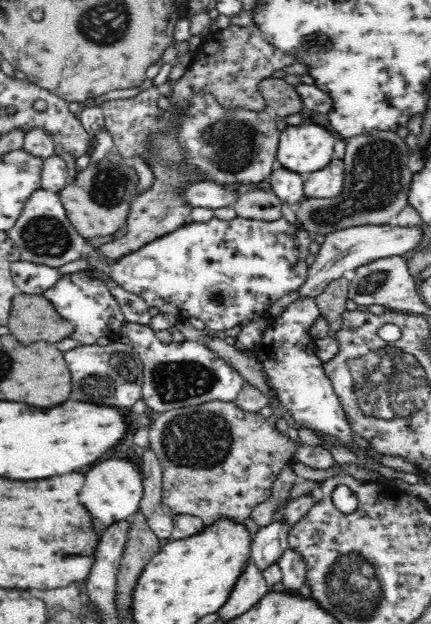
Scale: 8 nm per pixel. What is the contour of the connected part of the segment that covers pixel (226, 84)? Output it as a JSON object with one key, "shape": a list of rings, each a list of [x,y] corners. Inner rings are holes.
{"shape":[[[255,23],[248,26],[230,25],[217,32],[208,32],[203,44],[194,51],[191,67],[174,83],[172,101],[182,101],[182,107],[185,107],[185,101],[193,93],[208,91],[223,107],[263,111],[267,107],[264,97],[258,90],[260,82],[271,78],[274,71],[295,64],[296,60],[299,60],[297,54],[282,52],[265,41],[259,26]]]}

